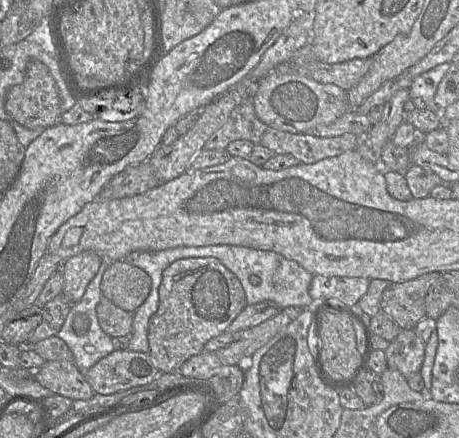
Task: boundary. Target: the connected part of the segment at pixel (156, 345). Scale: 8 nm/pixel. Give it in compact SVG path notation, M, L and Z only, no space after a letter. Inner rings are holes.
M218 259L174 261L162 273L158 309L149 320L148 354L154 366L163 373L177 372L187 359L204 351L210 339L226 332L246 305L240 281Z

